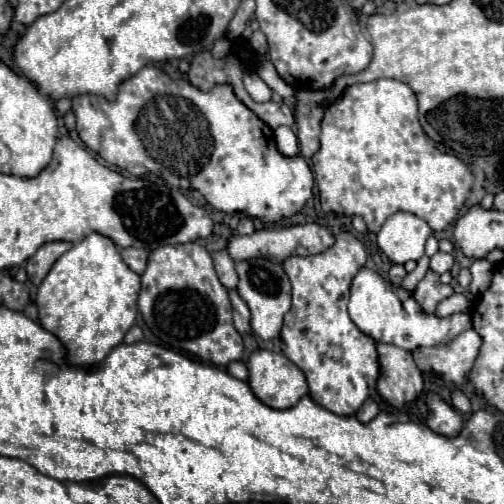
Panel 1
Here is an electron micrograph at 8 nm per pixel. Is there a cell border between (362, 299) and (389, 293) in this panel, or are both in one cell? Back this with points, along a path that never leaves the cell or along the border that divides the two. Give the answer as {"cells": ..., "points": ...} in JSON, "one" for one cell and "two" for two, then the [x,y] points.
{"cells":"one","points":[[363,294]]}

